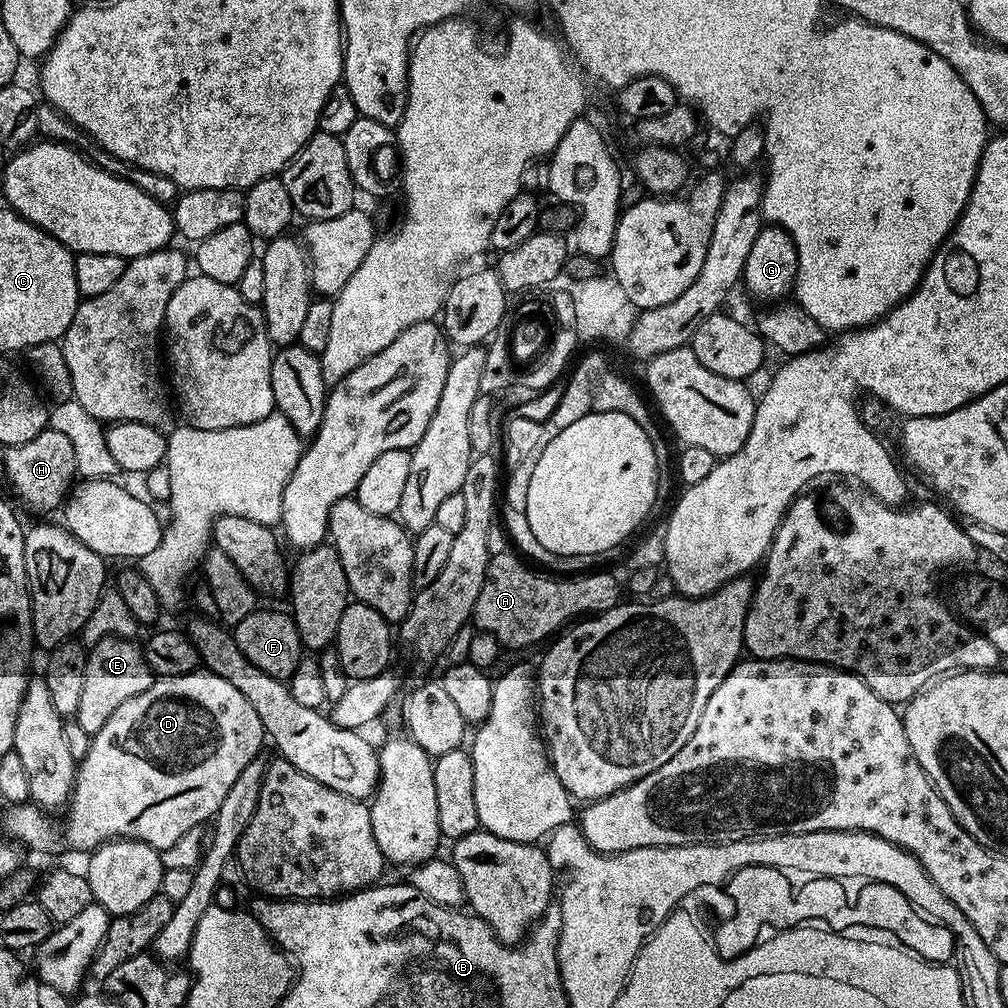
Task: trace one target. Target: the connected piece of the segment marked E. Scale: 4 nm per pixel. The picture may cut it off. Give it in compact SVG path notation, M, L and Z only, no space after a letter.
M106 636L97 644L91 645L86 662L86 679L82 685L82 695L78 701L75 720L82 730L86 730L89 738L95 736L102 726L106 726L110 714L126 702L126 698L134 698L134 694L142 694L142 690L150 690L154 674L144 660L144 649L132 638L122 636Z

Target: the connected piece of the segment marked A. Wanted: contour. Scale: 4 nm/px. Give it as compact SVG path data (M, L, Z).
M499 552L489 559L486 582L482 586L482 594L478 594L472 620L481 633L492 635L505 649L528 648L539 640L547 641L569 622L585 614L605 612L621 603L621 581L619 584L608 572L596 570L591 574L576 574L571 578L555 580L552 576L543 576L542 573L535 572L540 570L529 566L519 555L516 557L508 552Z

